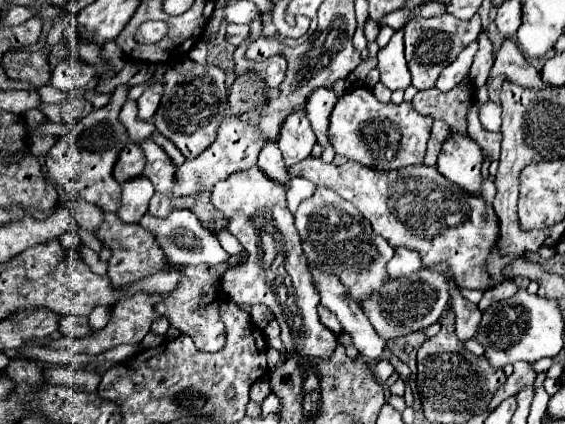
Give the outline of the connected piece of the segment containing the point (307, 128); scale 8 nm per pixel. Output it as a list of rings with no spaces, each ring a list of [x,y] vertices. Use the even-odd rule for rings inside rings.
[[[306,112],[290,114],[282,126],[282,134],[278,140],[278,148],[282,152],[284,164],[290,168],[302,160],[306,160],[312,152],[312,146],[316,144],[316,136],[312,132],[312,126],[306,118]]]

